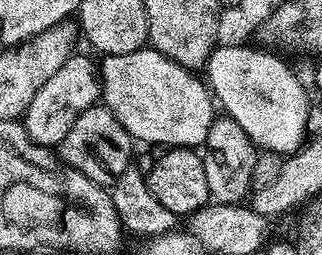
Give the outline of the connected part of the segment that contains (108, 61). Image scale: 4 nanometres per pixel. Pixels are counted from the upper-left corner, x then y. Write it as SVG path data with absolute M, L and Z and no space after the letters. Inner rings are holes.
M151 46L117 56L105 55L101 60L98 83L103 107L112 111L133 141L189 150L203 145L214 120L214 100L193 69L182 67Z

